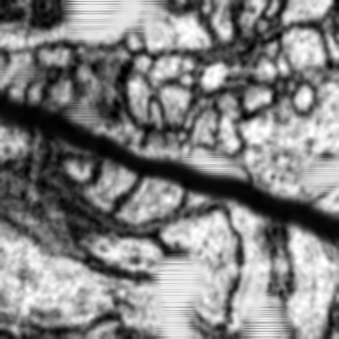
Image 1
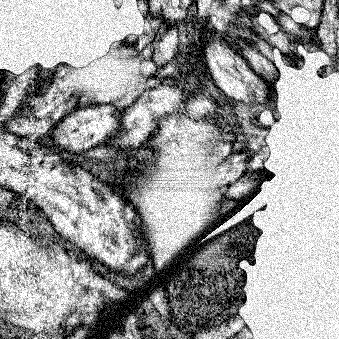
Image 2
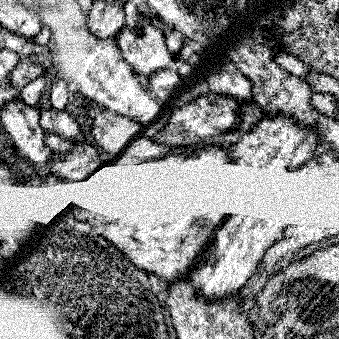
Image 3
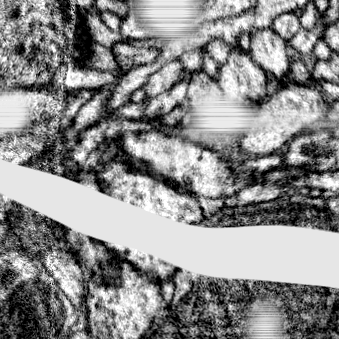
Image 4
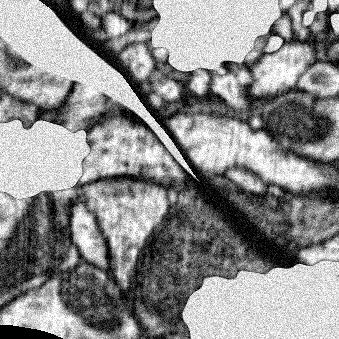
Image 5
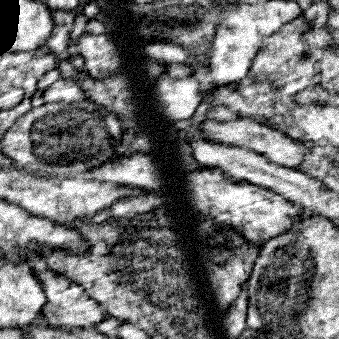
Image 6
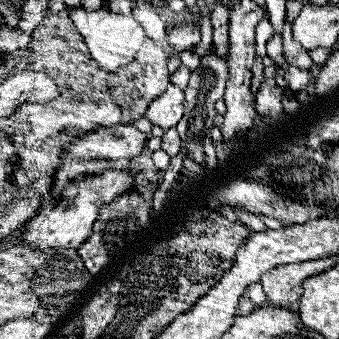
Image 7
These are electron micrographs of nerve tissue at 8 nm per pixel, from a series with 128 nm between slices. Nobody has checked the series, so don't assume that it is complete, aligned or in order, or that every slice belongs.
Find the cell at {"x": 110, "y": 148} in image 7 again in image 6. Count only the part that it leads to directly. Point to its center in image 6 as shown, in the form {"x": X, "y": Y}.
{"x": 242, "y": 133}

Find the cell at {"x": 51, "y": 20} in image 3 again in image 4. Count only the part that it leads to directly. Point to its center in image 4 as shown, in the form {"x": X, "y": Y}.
{"x": 300, "y": 74}

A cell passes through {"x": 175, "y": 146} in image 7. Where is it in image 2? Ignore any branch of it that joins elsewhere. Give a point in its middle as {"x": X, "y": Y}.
{"x": 166, "y": 49}

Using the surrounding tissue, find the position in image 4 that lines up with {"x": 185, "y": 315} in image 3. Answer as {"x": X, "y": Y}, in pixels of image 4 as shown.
{"x": 138, "y": 318}

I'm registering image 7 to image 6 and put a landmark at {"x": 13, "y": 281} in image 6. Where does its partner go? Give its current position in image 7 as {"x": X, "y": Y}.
{"x": 324, "y": 272}

